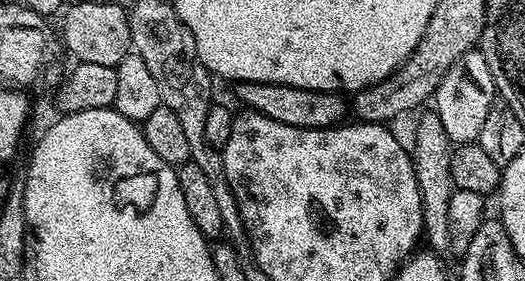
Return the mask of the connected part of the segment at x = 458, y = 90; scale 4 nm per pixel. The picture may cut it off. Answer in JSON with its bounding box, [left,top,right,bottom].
[435,50,497,144]

